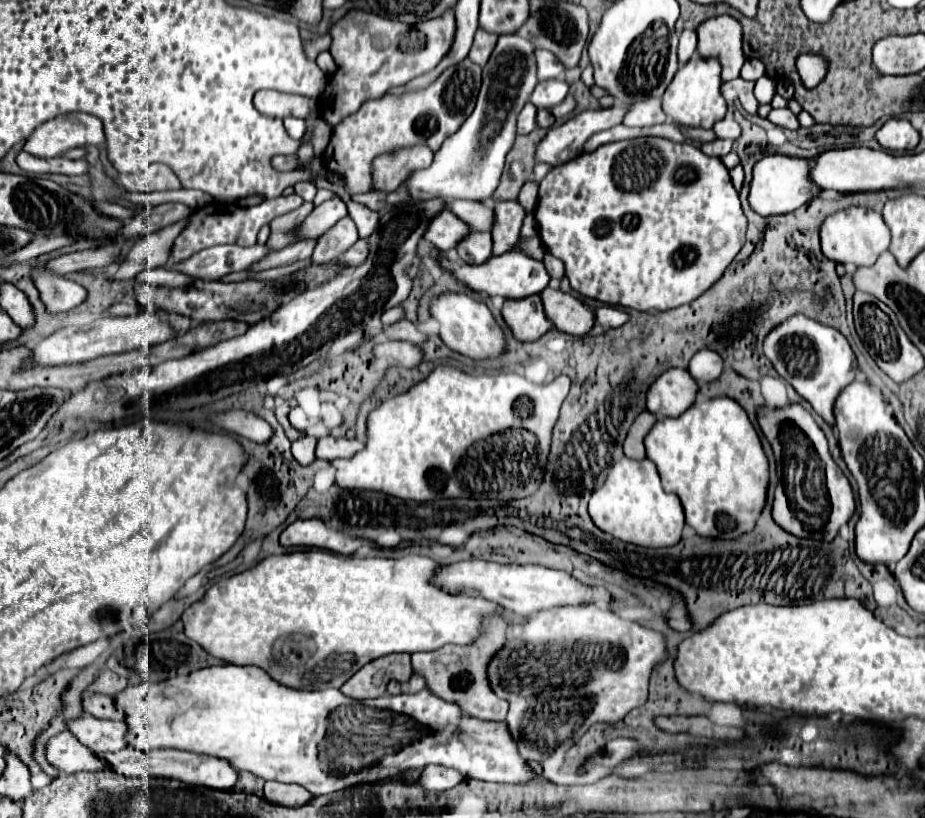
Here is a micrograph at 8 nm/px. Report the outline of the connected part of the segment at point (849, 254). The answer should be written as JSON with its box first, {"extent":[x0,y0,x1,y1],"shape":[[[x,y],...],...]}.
{"extent":[821,207,891,267],"shape":[[[851,207],[847,211],[839,211],[829,215],[821,227],[821,249],[823,255],[835,263],[851,263],[855,267],[871,267],[877,257],[887,251],[891,241],[889,229],[883,223],[881,213],[875,213],[867,207]]]}

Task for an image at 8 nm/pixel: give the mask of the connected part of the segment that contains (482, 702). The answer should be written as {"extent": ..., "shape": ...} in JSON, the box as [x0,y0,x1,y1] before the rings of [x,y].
{"extent":[413,615,507,721],"shape":[[[491,615],[485,621],[487,627],[483,627],[481,635],[473,641],[473,645],[445,645],[439,651],[429,651],[429,653],[415,653],[413,655],[413,667],[415,673],[423,673],[427,679],[427,689],[437,695],[439,699],[445,699],[449,703],[457,703],[459,709],[477,719],[485,721],[505,721],[507,715],[507,701],[499,699],[493,695],[489,683],[487,683],[487,663],[491,655],[503,647],[505,643],[505,621],[503,615]]]}

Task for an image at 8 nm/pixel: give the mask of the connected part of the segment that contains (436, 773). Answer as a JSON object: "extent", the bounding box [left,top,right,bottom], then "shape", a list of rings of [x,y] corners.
{"extent":[421,765,449,791],"shape":[[[427,765],[421,773],[421,785],[431,791],[443,791],[445,785],[449,785],[449,769],[441,765]]]}

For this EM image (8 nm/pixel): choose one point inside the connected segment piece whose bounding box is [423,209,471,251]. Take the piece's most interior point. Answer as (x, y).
(445, 230)

